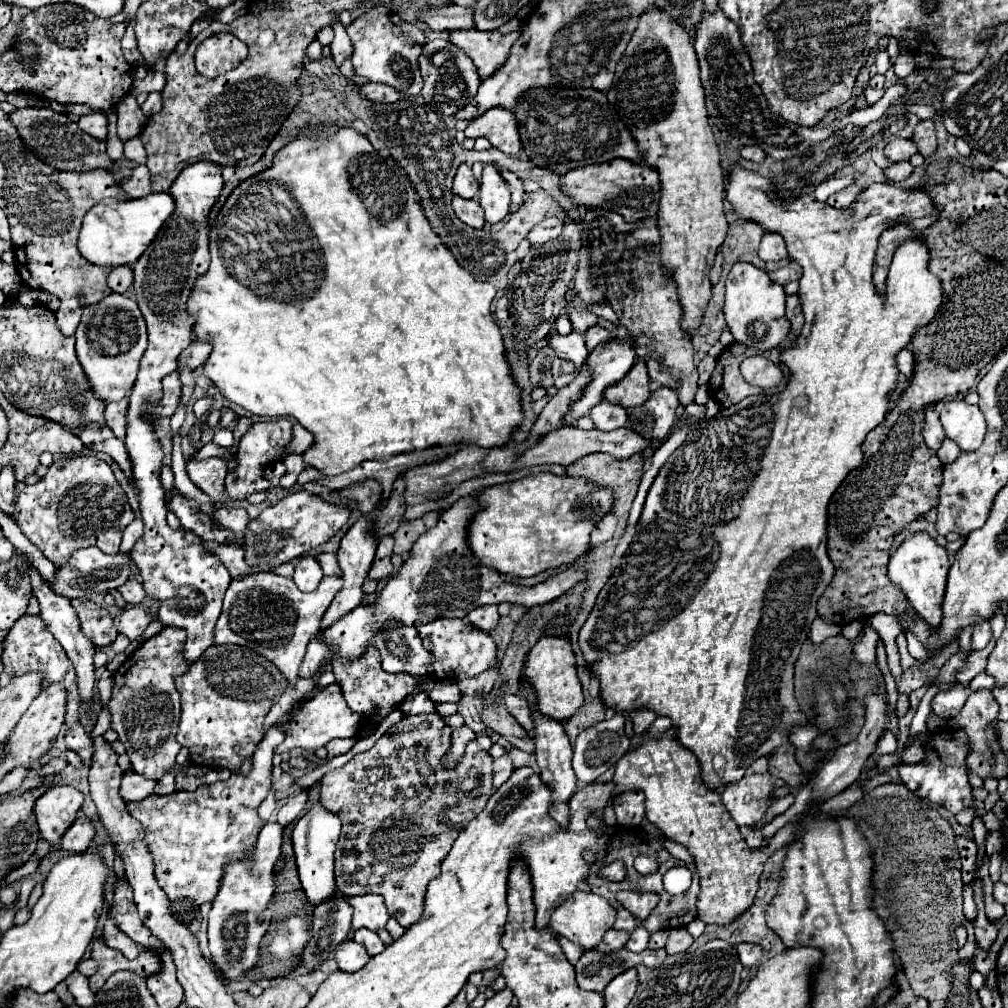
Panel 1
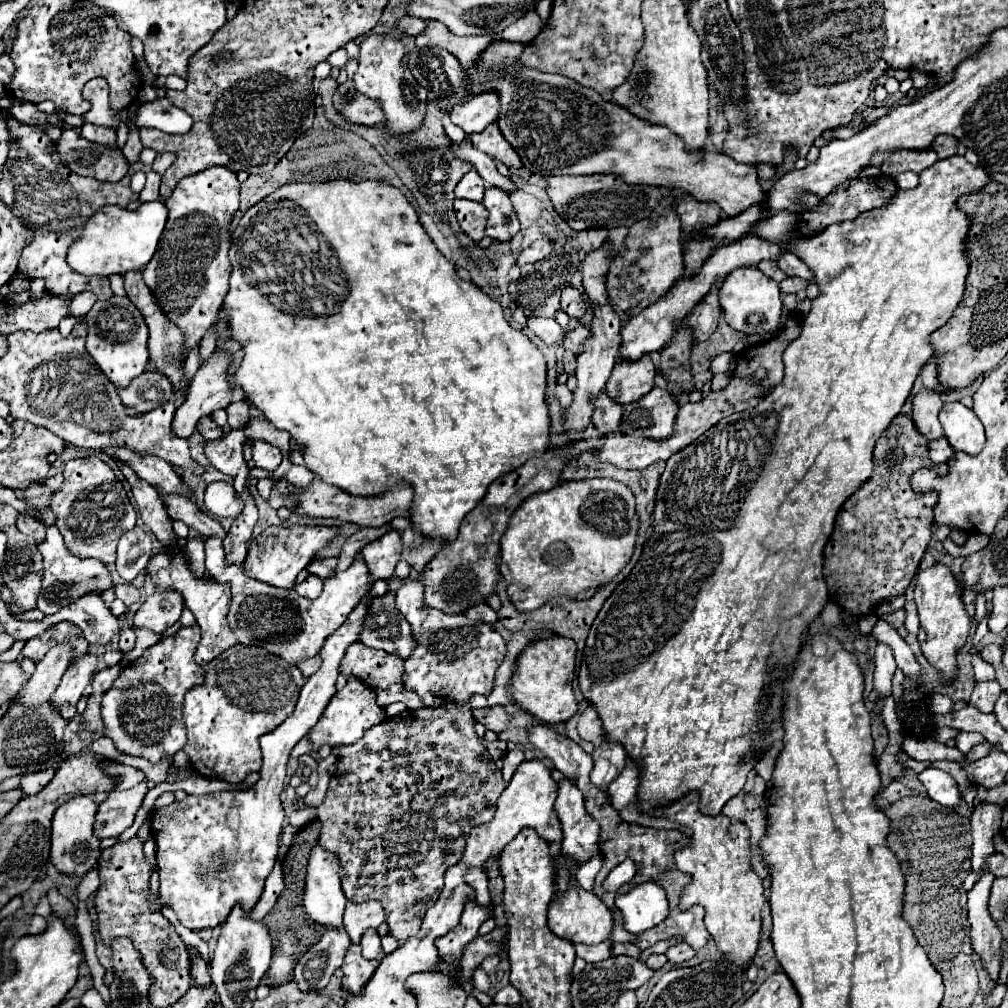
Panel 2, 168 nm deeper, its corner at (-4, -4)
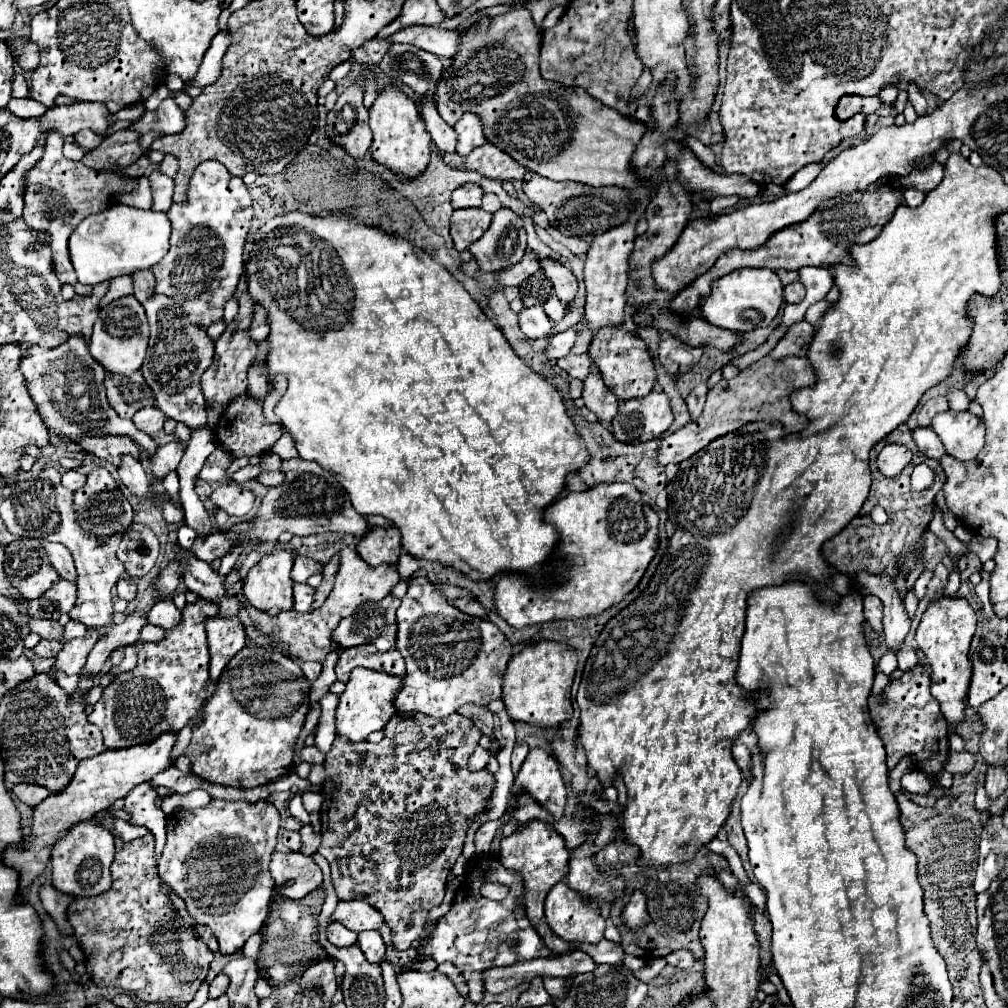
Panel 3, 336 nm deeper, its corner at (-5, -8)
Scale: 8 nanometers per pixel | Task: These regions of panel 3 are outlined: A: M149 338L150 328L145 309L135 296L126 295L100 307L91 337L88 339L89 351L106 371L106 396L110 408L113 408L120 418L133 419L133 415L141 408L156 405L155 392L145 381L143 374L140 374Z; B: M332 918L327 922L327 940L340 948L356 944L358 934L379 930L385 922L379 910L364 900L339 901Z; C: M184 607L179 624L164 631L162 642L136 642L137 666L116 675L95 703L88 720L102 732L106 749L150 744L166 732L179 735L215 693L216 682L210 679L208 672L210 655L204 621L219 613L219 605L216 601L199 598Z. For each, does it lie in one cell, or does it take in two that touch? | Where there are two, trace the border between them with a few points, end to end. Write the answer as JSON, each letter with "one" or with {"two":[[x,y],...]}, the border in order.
{"A":{"two":[[139,371],[135,371],[128,376],[106,372]]},"B":{"two":[[331,919],[336,919],[357,935]]},"C":"one"}

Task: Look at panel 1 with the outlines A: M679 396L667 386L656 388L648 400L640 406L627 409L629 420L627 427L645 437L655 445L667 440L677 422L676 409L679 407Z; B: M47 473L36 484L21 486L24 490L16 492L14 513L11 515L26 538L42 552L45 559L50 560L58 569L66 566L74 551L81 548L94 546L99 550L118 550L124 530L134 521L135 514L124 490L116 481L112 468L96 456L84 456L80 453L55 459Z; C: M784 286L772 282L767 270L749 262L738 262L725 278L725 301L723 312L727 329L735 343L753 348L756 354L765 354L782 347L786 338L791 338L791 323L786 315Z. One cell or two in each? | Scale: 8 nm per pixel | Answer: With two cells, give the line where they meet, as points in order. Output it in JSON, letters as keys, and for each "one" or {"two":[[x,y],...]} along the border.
{"A":"one","B":"one","C":"one"}

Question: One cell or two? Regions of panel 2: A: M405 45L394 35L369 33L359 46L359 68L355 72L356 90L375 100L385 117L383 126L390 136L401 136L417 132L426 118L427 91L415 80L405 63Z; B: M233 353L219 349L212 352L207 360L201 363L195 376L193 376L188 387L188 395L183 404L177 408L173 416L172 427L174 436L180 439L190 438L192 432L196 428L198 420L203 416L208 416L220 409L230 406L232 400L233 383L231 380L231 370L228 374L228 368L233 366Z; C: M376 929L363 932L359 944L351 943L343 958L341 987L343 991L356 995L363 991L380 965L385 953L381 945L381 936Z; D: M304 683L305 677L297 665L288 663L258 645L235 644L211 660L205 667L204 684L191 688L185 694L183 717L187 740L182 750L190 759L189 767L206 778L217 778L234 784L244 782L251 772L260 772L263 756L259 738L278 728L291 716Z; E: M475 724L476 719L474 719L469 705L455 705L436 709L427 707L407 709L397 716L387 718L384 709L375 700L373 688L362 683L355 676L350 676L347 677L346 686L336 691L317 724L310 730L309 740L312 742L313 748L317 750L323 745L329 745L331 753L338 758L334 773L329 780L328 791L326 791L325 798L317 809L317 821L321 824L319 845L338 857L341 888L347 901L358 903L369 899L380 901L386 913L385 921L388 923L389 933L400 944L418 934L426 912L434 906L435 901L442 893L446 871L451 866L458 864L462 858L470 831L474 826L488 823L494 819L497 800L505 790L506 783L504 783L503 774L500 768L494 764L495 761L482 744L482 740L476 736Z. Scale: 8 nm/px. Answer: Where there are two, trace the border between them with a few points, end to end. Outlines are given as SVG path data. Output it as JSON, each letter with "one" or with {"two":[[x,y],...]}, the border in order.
{"A":"one","B":"one","C":{"two":[[359,944],[360,952],[365,957],[374,958],[379,961]]},"D":"one","E":{"two":[[386,716],[380,723],[370,727],[351,743],[330,748]]}}

